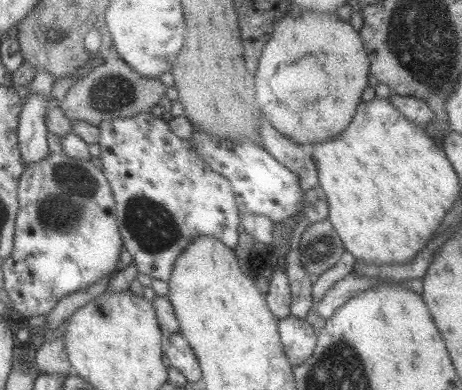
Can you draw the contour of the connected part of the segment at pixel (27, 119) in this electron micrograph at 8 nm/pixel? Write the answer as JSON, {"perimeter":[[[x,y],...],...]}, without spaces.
{"perimeter":[[[27,94],[25,102],[21,104],[18,114],[18,130],[16,132],[18,152],[22,158],[22,166],[30,162],[40,162],[49,154],[47,146],[47,131],[44,117],[50,97],[41,94]]]}

